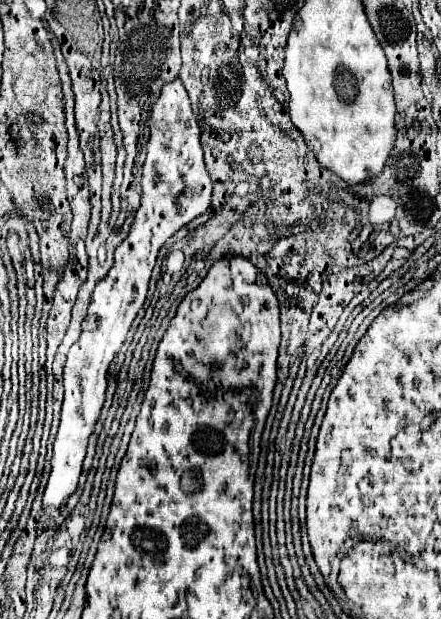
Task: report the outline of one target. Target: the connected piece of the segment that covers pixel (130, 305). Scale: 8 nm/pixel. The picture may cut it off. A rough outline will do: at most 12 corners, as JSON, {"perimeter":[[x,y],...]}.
{"perimeter":[[183,82],[151,110],[143,198],[63,372],[43,506],[75,494],[107,368],[159,248],[211,204]]}

